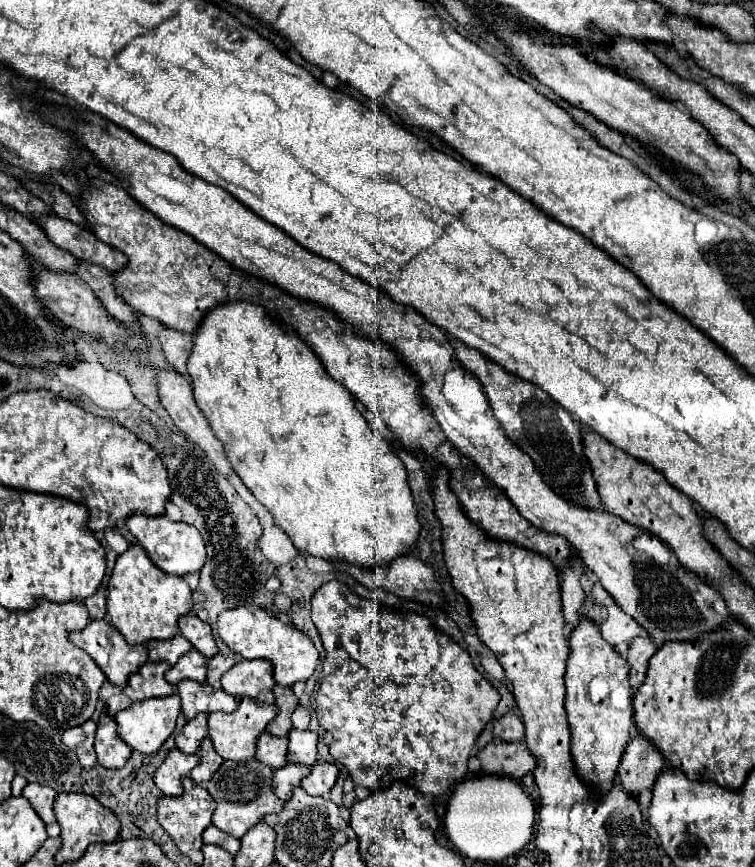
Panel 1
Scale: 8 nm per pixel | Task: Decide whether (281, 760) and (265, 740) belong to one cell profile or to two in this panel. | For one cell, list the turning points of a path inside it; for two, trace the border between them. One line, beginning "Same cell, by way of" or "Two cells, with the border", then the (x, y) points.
Same cell, by way of (264, 757)

